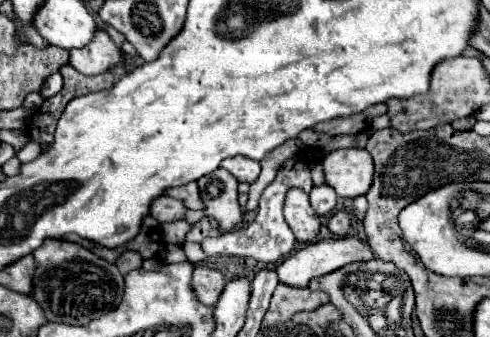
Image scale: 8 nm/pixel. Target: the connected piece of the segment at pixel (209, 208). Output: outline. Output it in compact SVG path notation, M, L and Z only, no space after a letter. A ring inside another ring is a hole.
M218 167L216 171L212 171L210 175L204 175L198 179L198 189L200 189L200 199L204 205L204 215L212 217L218 221L220 225L220 233L228 233L236 227L240 227L244 223L244 211L238 203L238 181L234 179L234 175L230 175L226 169Z

